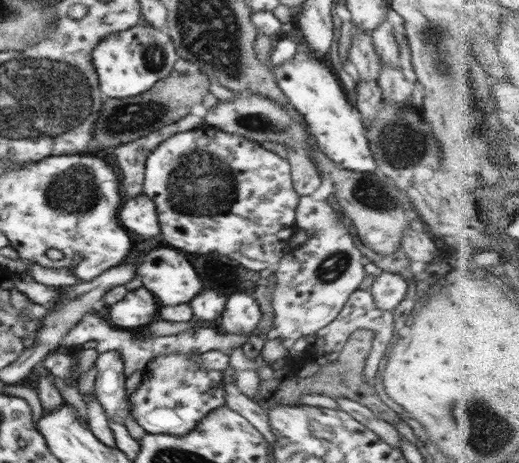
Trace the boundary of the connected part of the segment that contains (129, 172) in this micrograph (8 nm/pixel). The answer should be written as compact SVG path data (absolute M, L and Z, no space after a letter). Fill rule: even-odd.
M188 114L174 124L164 126L145 137L116 147L111 163L116 164L122 173L123 196L133 199L143 194L142 186L145 179L146 161L154 148L160 146L160 143L176 133L190 131L192 127L202 127L203 121L202 117Z

